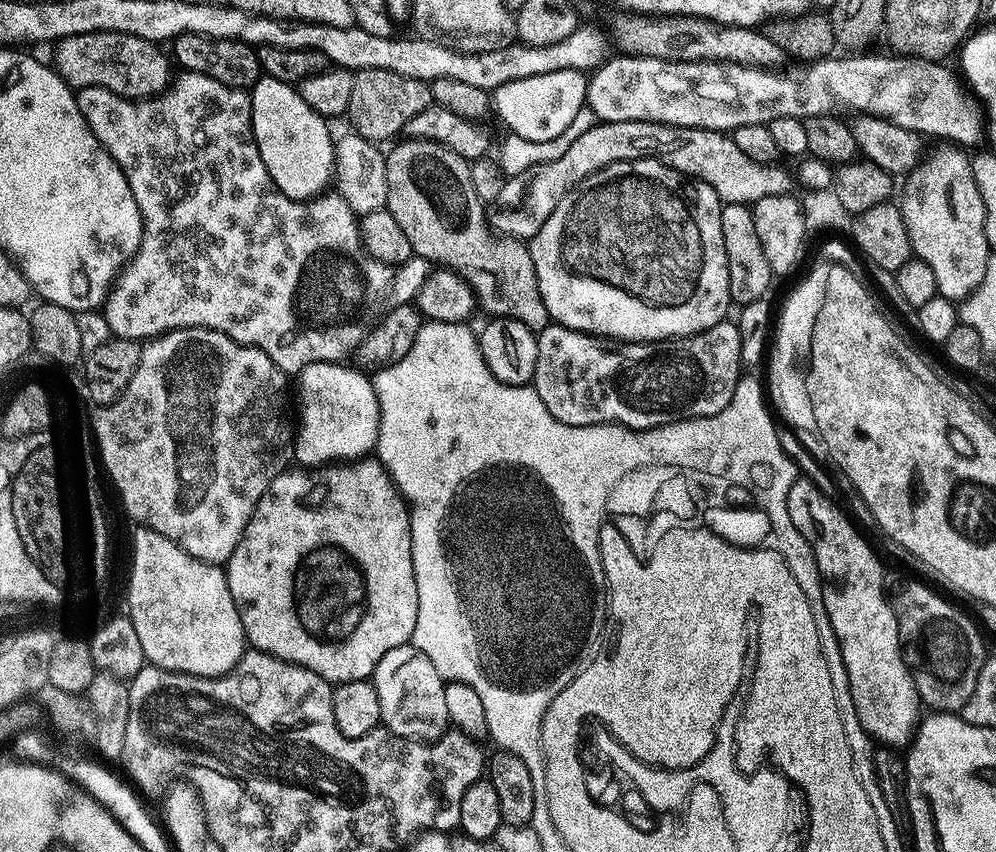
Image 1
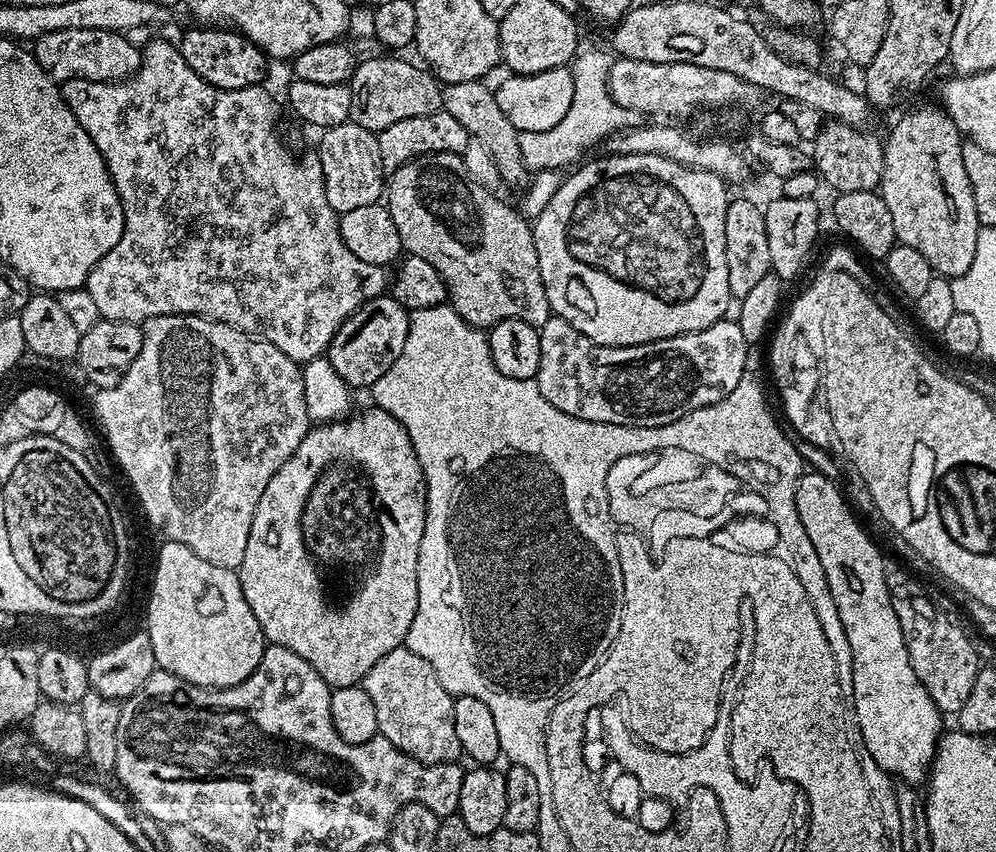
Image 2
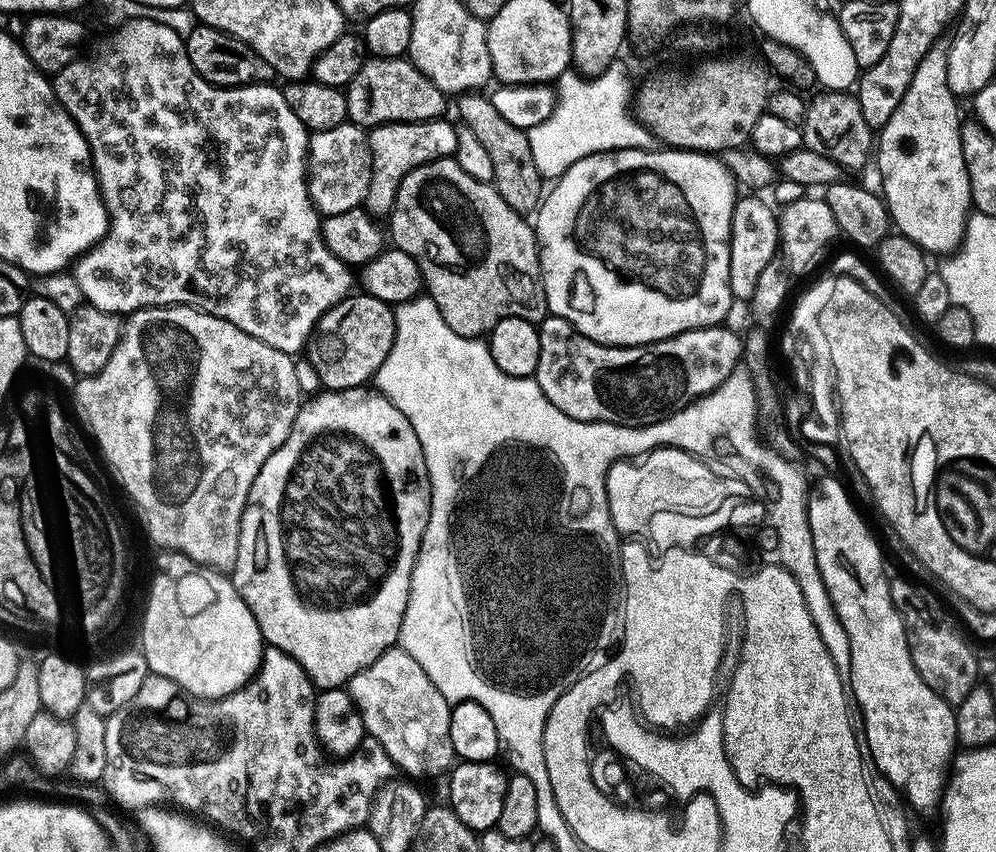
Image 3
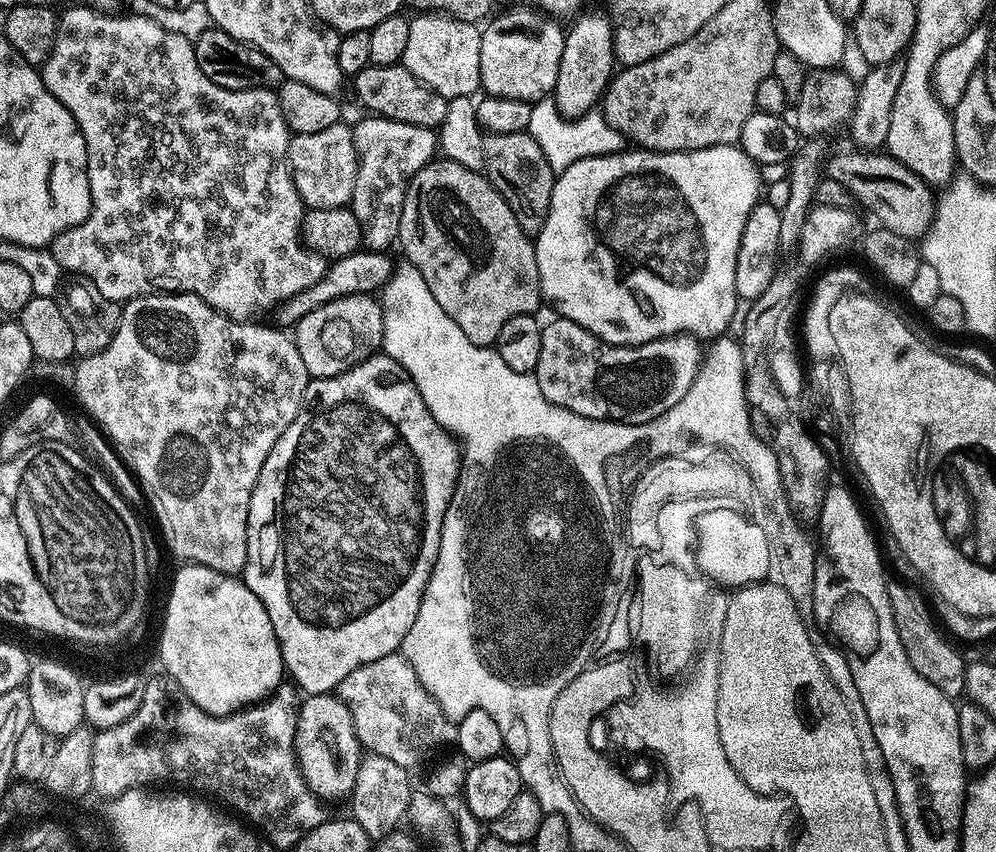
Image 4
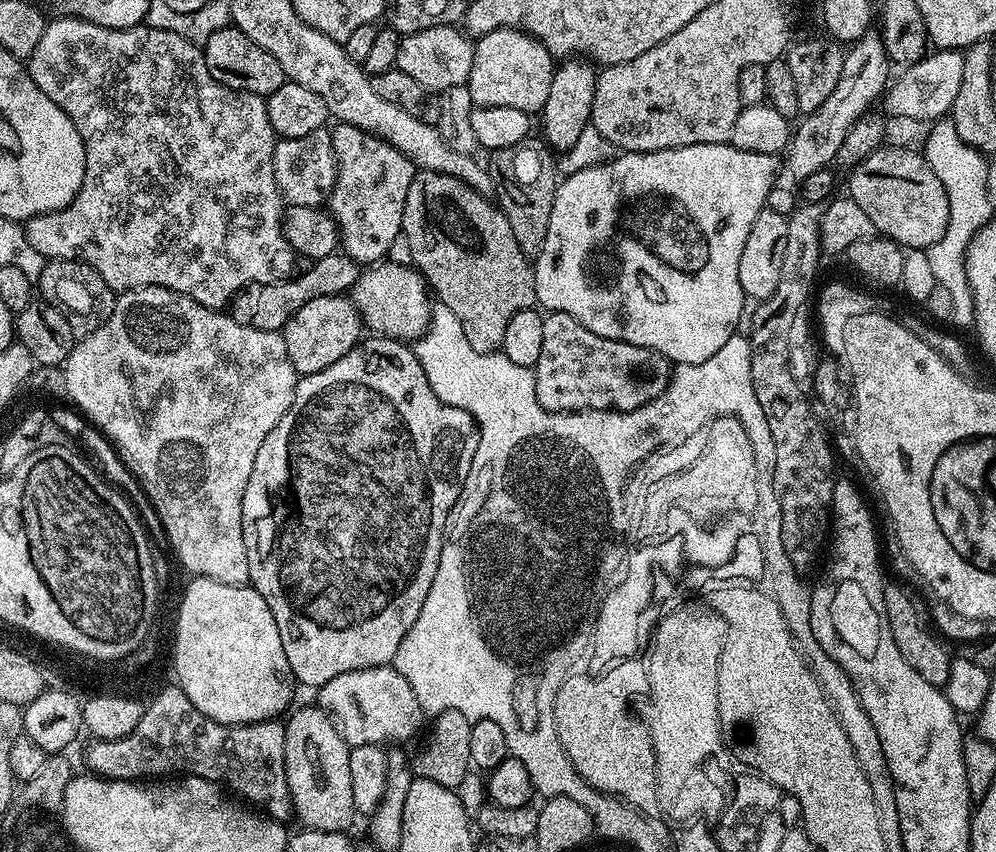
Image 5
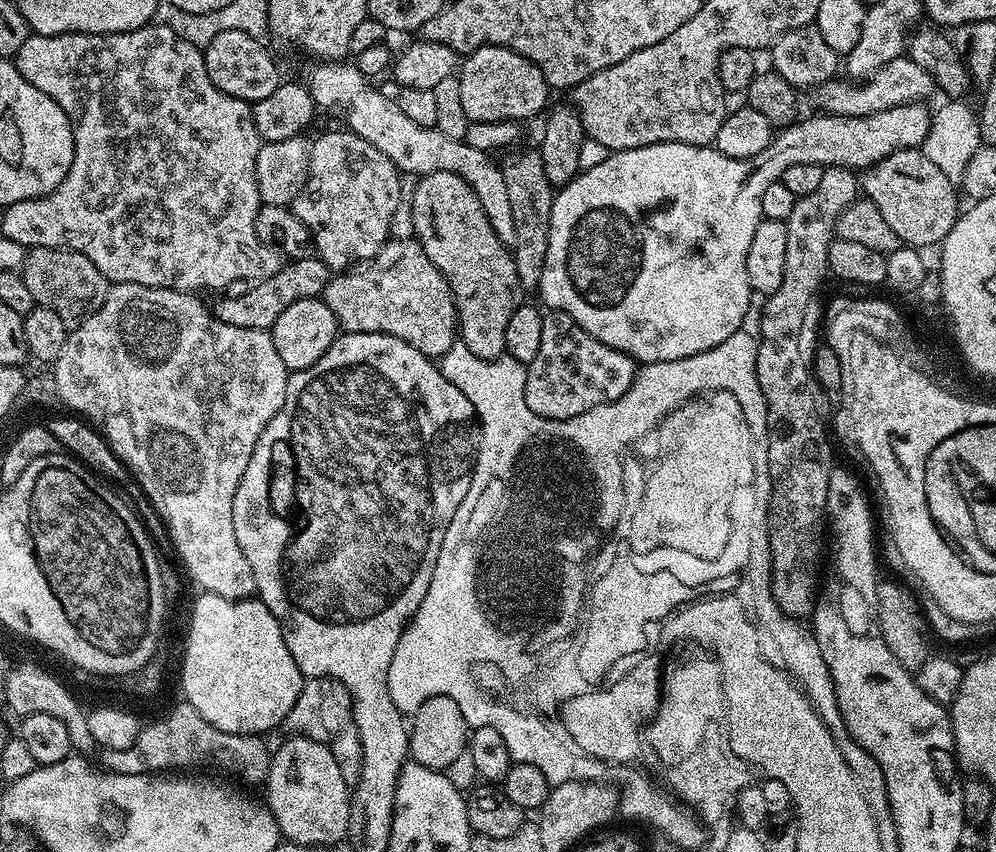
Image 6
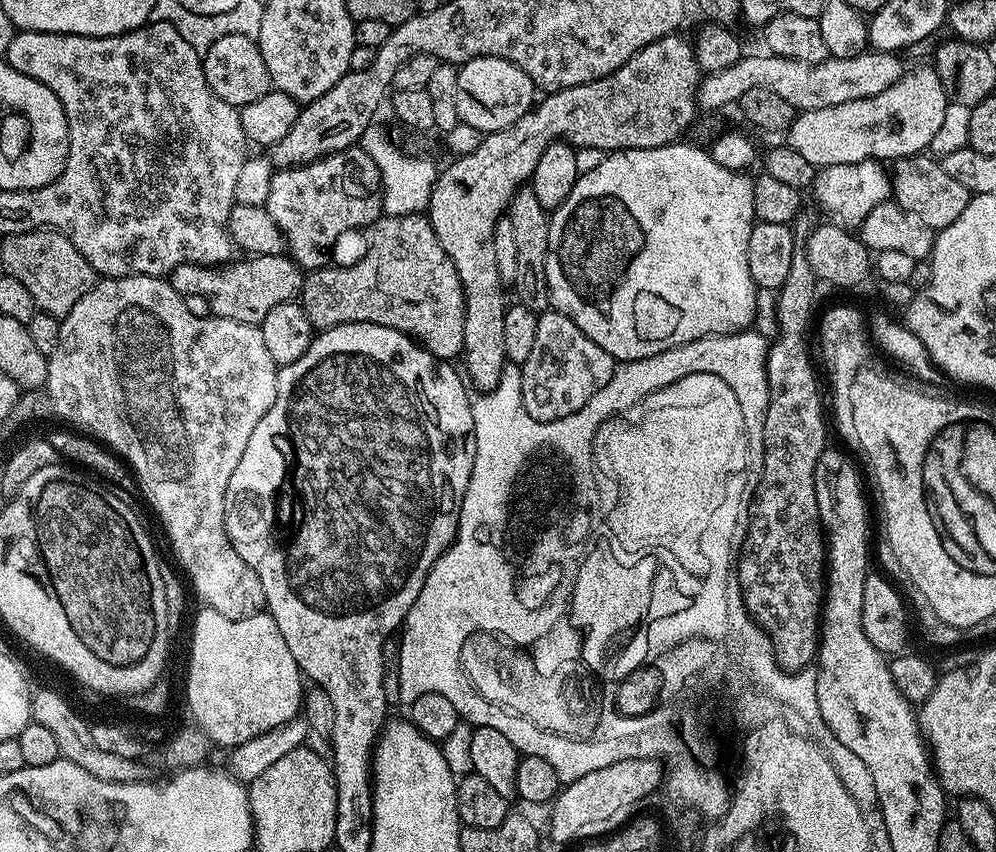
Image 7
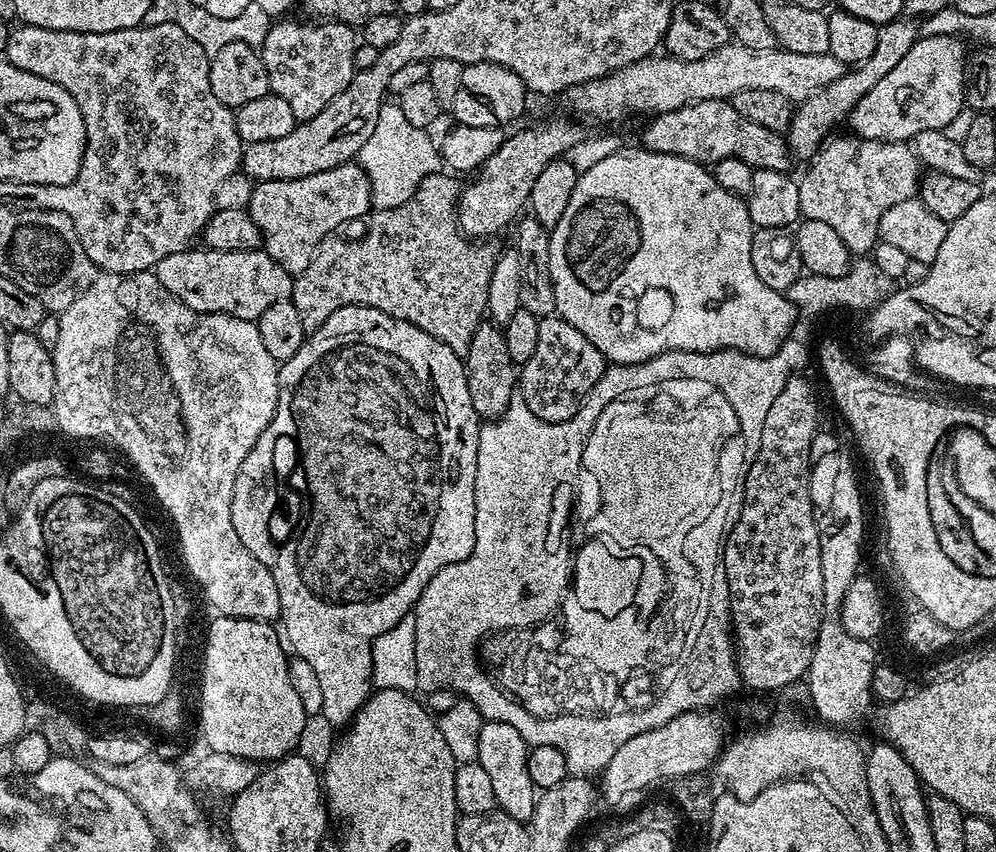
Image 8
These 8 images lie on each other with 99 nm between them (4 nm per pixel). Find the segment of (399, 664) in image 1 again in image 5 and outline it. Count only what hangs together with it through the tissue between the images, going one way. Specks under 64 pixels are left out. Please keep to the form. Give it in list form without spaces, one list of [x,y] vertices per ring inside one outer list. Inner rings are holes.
[[[395,666],[350,670],[320,685],[322,707],[336,723],[341,734],[356,746],[388,746],[391,740],[408,740],[420,728],[420,703],[406,678]]]

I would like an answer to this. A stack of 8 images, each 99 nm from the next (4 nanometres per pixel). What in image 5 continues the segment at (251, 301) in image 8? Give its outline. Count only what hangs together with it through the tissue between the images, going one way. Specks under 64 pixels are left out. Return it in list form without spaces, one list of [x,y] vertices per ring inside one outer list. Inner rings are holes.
[[[340,250],[330,253],[328,257],[311,261],[307,266],[309,268],[305,272],[297,271],[287,280],[261,284],[255,289],[256,301],[252,304],[252,317],[250,317],[253,328],[267,332],[280,332],[286,326],[288,319],[298,310],[302,310],[302,306],[306,306],[306,302],[314,302],[314,298],[351,293],[354,282],[360,277],[362,271],[361,265],[345,256]]]

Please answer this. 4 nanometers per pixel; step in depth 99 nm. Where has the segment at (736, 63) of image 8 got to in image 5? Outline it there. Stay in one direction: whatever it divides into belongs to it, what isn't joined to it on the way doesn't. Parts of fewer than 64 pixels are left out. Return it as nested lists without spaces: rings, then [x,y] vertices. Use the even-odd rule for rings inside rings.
[[[936,50],[925,55],[917,64],[909,64],[903,69],[900,77],[887,85],[883,97],[883,111],[889,117],[901,116],[904,120],[928,120],[935,122],[947,117],[954,106],[954,98],[958,98],[958,90],[962,87],[962,62],[964,53],[960,50]]]

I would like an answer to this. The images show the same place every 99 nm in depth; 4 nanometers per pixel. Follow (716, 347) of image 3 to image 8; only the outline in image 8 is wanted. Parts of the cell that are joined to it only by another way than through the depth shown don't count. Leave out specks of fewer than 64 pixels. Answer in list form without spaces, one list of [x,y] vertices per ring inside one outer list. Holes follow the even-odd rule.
[[[559,314],[539,317],[539,322],[538,346],[519,369],[518,392],[539,420],[551,424],[566,422],[578,414],[584,399],[594,390],[598,378],[602,378],[606,361],[598,346],[586,334],[578,334]]]

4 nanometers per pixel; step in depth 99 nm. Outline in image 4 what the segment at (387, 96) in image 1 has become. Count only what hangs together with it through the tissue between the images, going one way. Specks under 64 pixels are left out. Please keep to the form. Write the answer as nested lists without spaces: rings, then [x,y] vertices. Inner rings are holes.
[[[403,63],[390,66],[369,64],[358,75],[351,77],[350,88],[356,91],[356,100],[365,109],[365,113],[373,116],[385,116],[398,122],[406,122],[423,128],[439,129],[442,118],[446,118],[446,106],[449,100],[438,90],[430,90],[410,70],[406,70]]]

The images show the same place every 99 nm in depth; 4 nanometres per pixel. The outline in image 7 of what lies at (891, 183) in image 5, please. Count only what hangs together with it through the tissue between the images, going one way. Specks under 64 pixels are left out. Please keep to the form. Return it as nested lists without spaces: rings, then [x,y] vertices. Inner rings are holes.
[[[928,154],[908,156],[904,160],[895,161],[891,169],[892,196],[897,204],[910,215],[915,216],[925,228],[939,230],[950,226],[966,210],[970,194],[966,186],[962,186],[950,174],[946,174],[943,163]]]

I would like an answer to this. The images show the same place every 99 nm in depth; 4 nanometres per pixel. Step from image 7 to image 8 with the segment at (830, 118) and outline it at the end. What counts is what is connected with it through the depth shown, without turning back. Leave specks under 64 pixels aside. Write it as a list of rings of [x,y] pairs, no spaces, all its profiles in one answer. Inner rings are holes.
[[[920,36],[906,58],[885,74],[858,102],[850,117],[851,131],[861,140],[911,141],[922,130],[942,130],[965,111],[965,41],[960,36]]]

